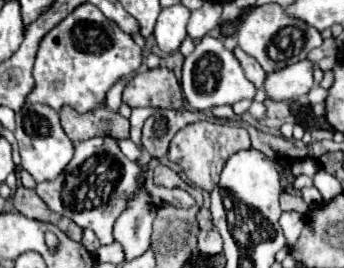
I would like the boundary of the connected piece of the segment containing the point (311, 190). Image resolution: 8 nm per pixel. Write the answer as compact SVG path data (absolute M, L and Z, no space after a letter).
M315 186L305 187L301 189L301 194L304 202L309 206L320 204L323 199Z

